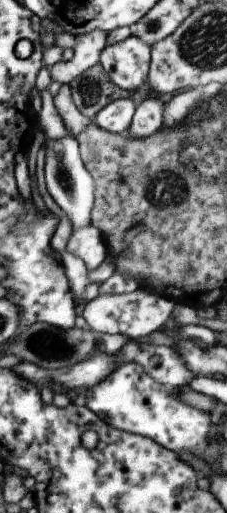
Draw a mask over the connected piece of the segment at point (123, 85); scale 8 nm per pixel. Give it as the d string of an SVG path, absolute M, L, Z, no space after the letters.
M129 36L104 47L98 61L117 87L133 94L147 79L150 45L141 43L137 37Z

